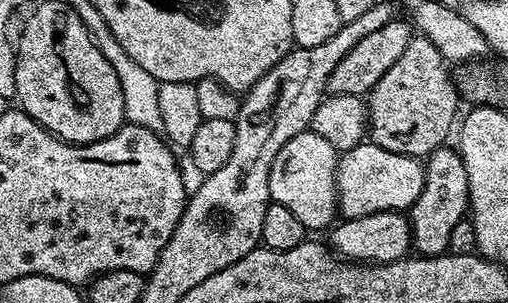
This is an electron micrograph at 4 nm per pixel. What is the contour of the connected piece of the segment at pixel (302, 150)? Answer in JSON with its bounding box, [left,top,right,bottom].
[270,128,338,231]

